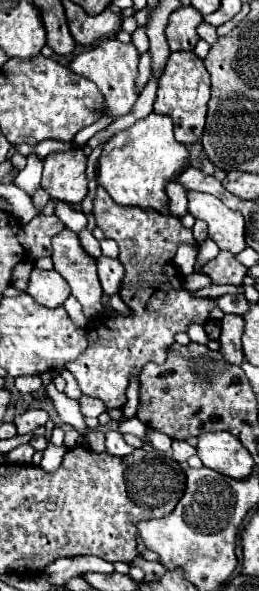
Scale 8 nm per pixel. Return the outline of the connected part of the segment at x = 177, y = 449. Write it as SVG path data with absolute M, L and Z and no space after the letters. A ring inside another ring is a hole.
M173 441L173 459L175 461L187 461L191 455L195 455L195 447L191 447L187 441Z

